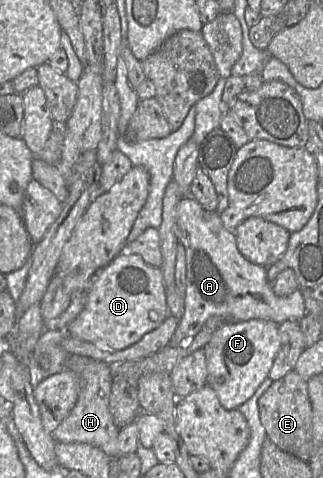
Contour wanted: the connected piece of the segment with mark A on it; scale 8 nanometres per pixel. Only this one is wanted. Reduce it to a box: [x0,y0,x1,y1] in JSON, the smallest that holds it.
[168,194,307,346]

